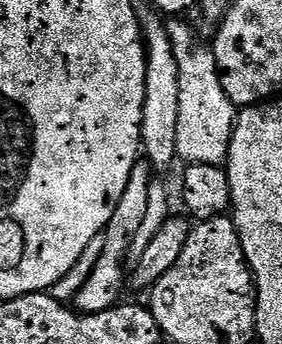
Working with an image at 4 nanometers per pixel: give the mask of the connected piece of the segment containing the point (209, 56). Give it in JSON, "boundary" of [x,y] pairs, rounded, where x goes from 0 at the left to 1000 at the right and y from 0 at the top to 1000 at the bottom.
{"boundary":[[[649,55],[596,58],[589,78],[613,125],[613,148],[628,160],[642,241],[642,334],[628,334],[635,456],[684,480],[791,480],[805,465],[819,395],[833,378],[840,311],[812,288],[812,276],[798,276],[798,253],[784,253],[759,151],[706,122],[688,78],[660,73]]]}

